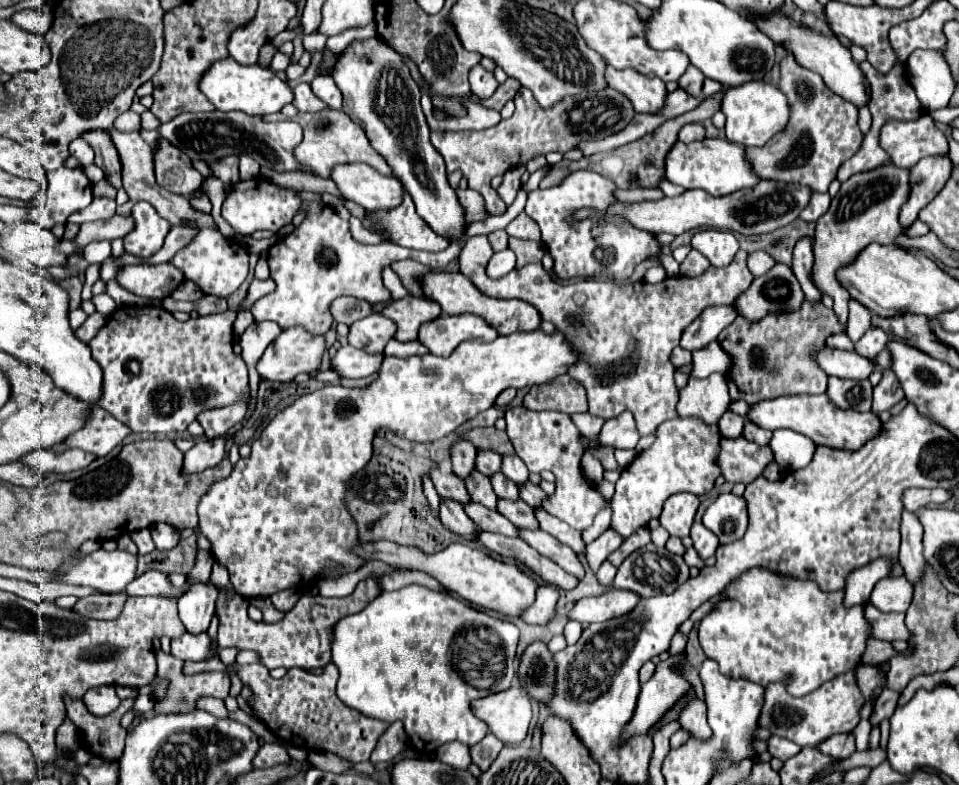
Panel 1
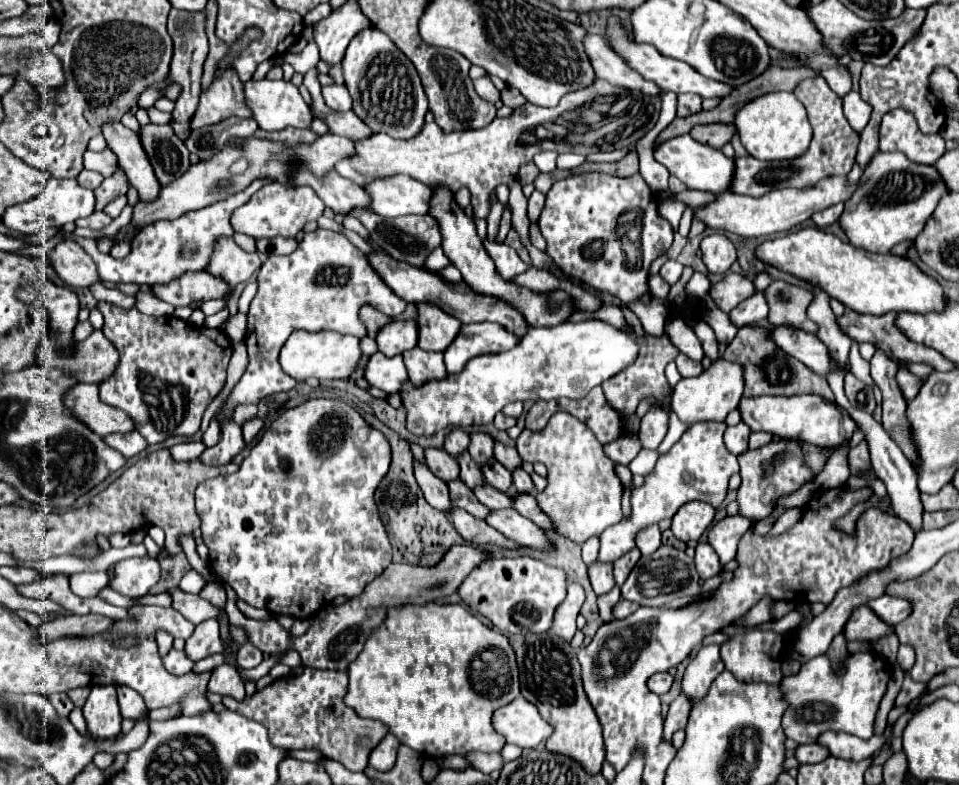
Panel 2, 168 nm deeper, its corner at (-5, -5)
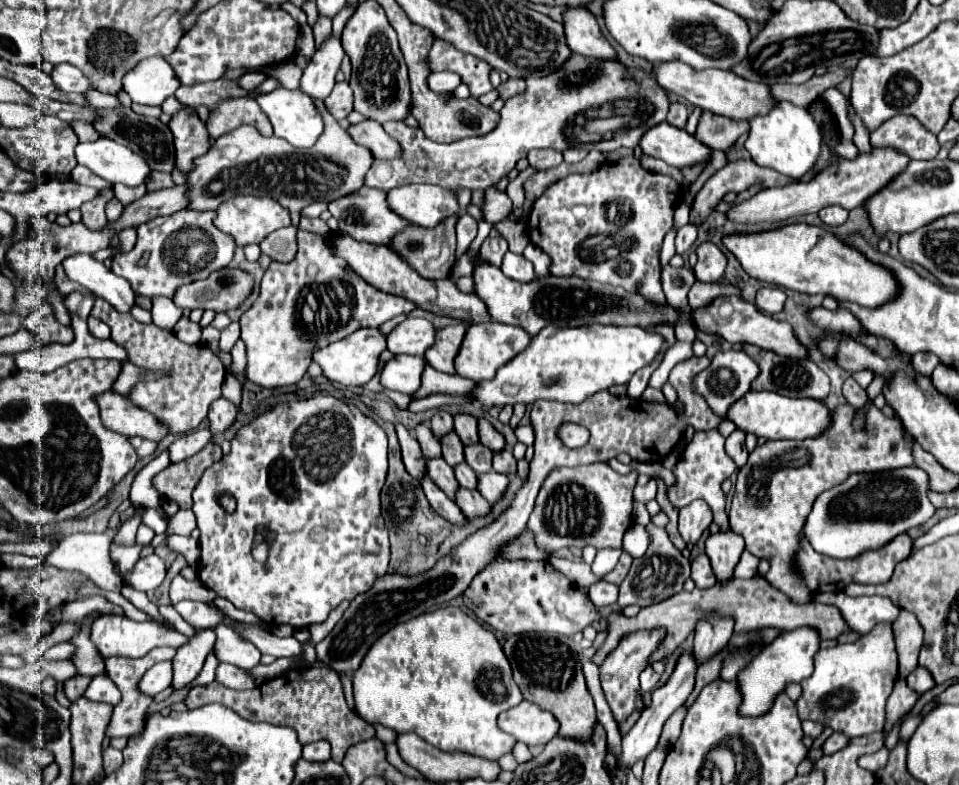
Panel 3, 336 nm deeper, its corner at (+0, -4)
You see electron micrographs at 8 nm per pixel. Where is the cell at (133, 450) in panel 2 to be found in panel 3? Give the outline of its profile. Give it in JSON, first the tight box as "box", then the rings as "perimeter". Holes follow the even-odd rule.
{"box":[132,437,156,457],"perimeter":[[[132,437],[132,447],[134,451],[138,453],[138,457],[148,457],[156,451],[156,443],[154,441],[148,441],[148,439],[140,439],[140,437]]]}

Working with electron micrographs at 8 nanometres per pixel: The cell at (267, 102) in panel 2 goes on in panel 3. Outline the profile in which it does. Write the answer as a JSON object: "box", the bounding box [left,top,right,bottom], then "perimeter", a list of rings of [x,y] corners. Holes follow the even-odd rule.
{"box":[256,87,324,147],"perimeter":[[[278,87],[270,93],[260,93],[256,97],[256,103],[264,111],[264,115],[270,119],[274,135],[286,139],[294,147],[312,147],[312,143],[316,143],[316,139],[322,135],[322,129],[324,129],[322,117],[312,105],[312,101],[308,99],[308,95],[304,95],[300,89]]]}

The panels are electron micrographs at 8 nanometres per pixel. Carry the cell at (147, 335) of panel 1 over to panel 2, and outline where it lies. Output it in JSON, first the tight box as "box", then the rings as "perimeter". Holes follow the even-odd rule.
{"box":[97,302,231,444],"perimeter":[[[97,302],[105,318],[103,334],[121,354],[115,374],[101,382],[101,400],[133,416],[139,434],[149,444],[167,436],[193,436],[207,404],[221,392],[227,378],[231,344],[221,330],[193,326],[175,316],[145,316],[137,308],[123,310],[109,302]],[[181,394],[181,398],[179,398]],[[179,400],[183,414],[179,414]]]}

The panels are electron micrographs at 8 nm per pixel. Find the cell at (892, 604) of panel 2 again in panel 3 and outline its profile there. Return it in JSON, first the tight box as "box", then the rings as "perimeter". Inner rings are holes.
{"box":[814,593,900,635],"perimeter":[[[816,593],[814,601],[840,609],[852,631],[866,635],[878,623],[894,623],[900,609],[888,597],[848,597],[844,593]]]}

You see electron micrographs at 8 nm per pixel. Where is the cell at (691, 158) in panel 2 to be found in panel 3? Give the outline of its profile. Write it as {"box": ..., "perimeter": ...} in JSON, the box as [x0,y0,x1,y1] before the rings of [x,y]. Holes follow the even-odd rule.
{"box":[640,123,712,169],"perimeter":[[[660,123],[644,133],[640,141],[642,153],[662,159],[676,169],[688,169],[694,165],[708,163],[712,149],[700,143],[686,129],[672,127],[670,123]]]}

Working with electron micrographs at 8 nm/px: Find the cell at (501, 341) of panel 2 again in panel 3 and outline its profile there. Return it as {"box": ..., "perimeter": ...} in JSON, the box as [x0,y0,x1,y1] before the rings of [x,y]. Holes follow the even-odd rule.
{"box":[456,321,530,381],"perimeter":[[[498,321],[470,325],[464,335],[464,343],[460,345],[460,351],[456,355],[456,373],[472,381],[492,379],[496,369],[508,363],[514,355],[518,355],[528,343],[530,343],[530,335],[514,325],[500,325]]]}

